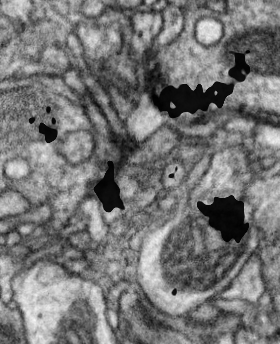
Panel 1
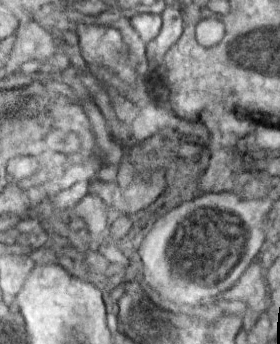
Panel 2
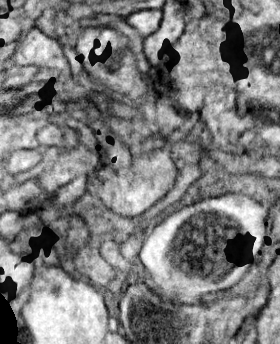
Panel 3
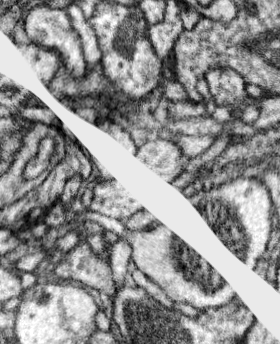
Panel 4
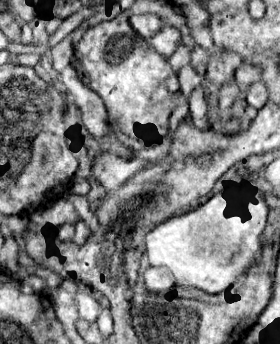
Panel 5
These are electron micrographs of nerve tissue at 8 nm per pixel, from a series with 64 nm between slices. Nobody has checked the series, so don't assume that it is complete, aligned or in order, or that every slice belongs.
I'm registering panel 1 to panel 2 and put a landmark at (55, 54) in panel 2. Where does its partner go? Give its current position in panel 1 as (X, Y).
(57, 56)

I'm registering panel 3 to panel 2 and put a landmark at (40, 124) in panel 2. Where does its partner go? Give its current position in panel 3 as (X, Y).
(35, 120)

